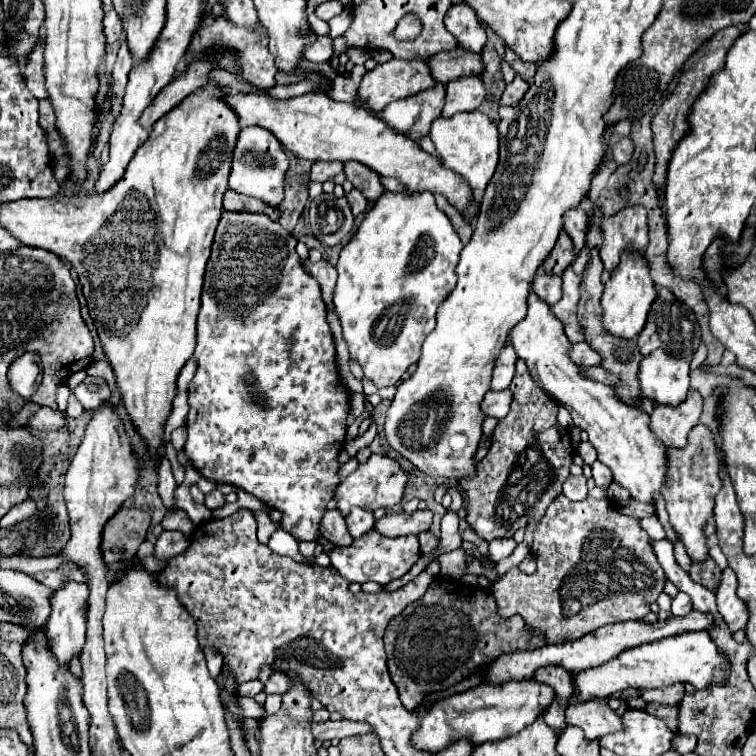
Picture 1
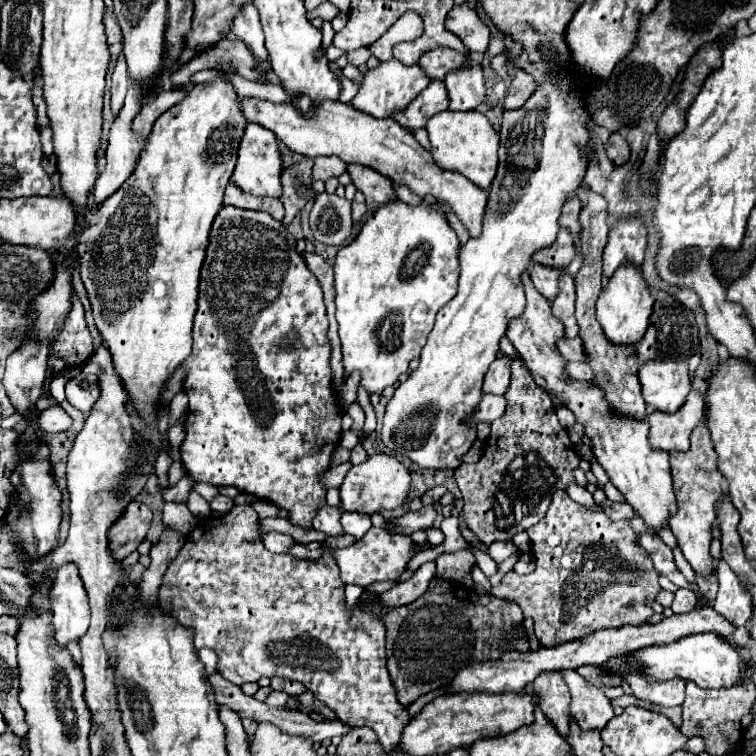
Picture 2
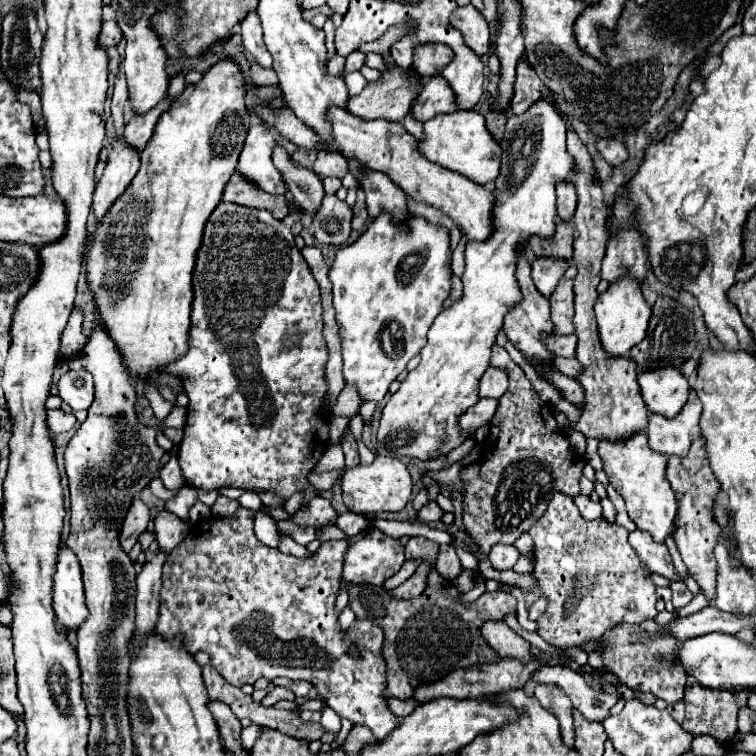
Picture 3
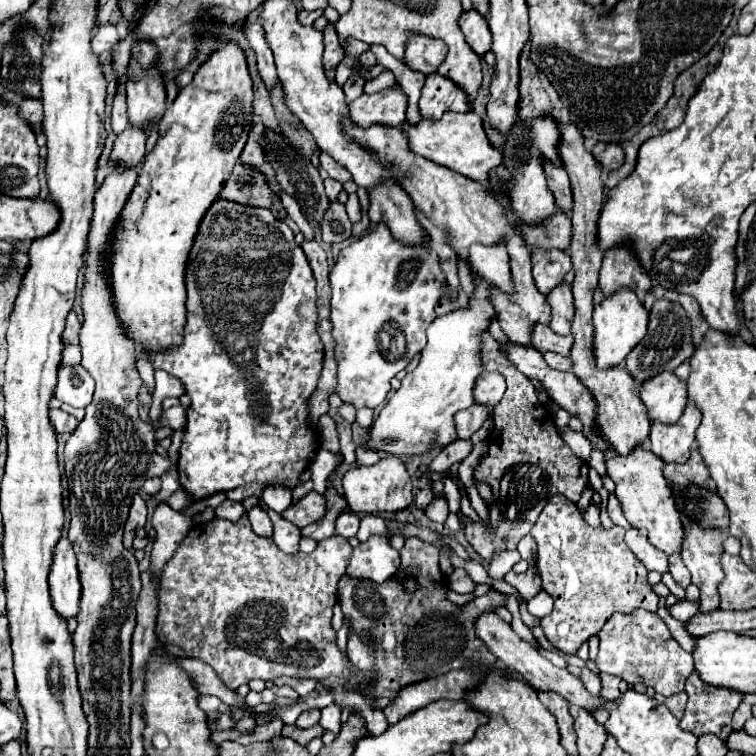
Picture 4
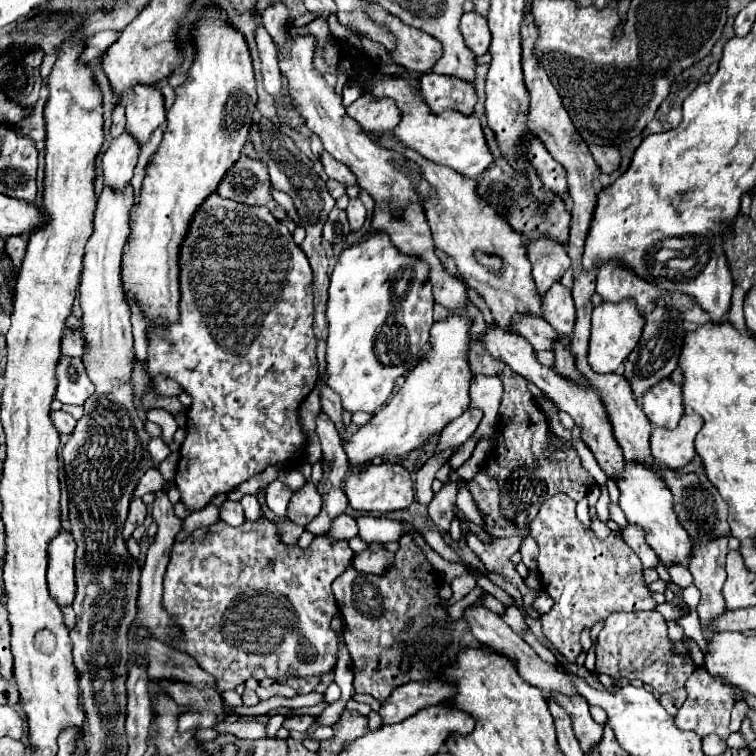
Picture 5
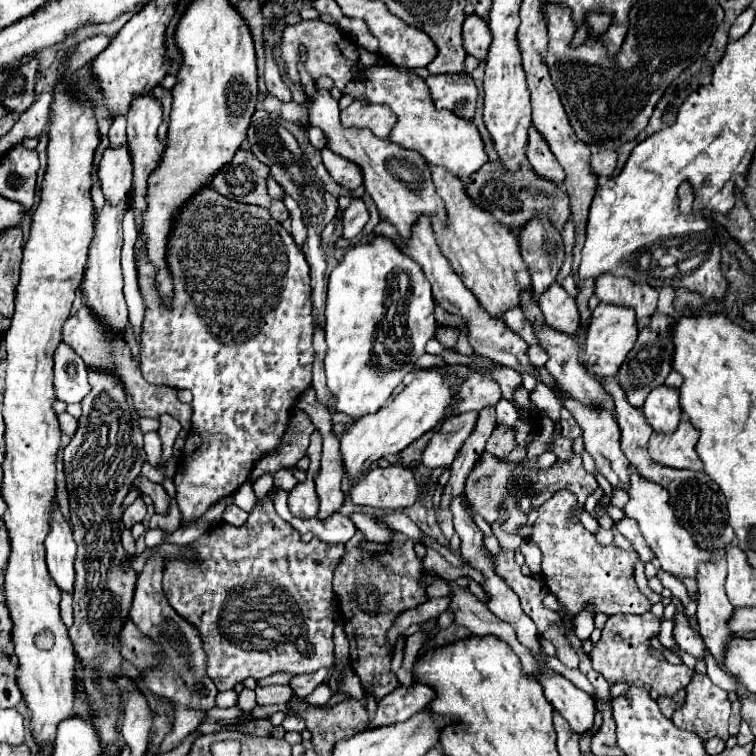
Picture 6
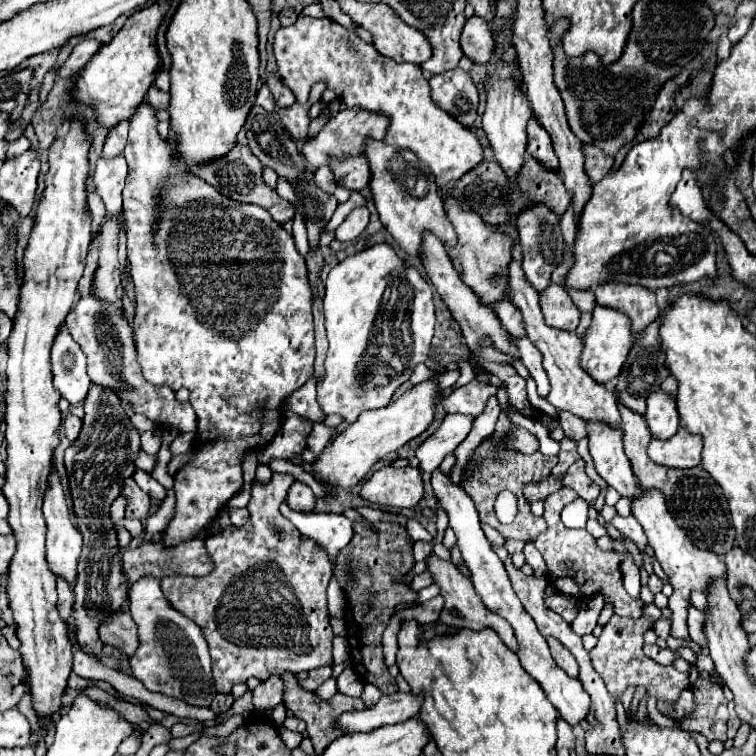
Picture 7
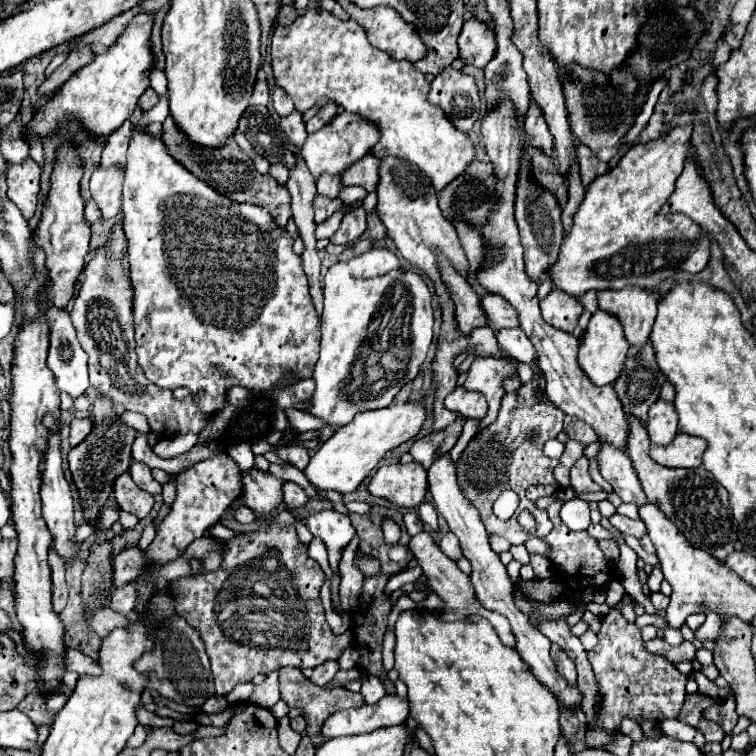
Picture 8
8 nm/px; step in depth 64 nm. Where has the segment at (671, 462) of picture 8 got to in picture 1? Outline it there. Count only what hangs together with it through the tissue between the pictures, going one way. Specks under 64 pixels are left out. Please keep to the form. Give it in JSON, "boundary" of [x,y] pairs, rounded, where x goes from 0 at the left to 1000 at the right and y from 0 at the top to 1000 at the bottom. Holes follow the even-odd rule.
{"boundary":[[[910,516],[910,526],[894,540],[865,540],[860,548],[860,569],[881,593],[905,593],[910,571],[926,558],[929,524],[923,516]]]}

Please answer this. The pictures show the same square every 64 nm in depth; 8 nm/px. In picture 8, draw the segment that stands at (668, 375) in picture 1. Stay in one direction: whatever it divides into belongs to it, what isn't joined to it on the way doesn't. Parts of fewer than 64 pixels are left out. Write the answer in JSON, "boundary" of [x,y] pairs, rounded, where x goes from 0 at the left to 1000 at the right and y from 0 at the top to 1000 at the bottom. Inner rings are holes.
{"boundary":[[[870,529],[862,534],[857,545],[857,561],[854,561],[857,577],[862,587],[868,590],[881,590],[892,582],[897,574],[897,556],[894,556],[894,540],[892,534],[884,534],[878,529]]]}

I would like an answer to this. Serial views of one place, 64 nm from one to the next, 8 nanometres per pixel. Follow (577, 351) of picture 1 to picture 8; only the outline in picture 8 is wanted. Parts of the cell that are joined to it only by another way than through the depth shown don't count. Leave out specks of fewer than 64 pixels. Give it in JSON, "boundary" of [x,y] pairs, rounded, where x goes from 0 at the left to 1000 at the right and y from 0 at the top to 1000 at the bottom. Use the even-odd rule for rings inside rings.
{"boundary":[[[640,386],[638,394],[635,394],[635,405],[643,415],[643,426],[646,431],[659,439],[664,434],[680,434],[685,431],[685,423],[683,423],[683,410],[659,389],[651,389],[651,386]]]}

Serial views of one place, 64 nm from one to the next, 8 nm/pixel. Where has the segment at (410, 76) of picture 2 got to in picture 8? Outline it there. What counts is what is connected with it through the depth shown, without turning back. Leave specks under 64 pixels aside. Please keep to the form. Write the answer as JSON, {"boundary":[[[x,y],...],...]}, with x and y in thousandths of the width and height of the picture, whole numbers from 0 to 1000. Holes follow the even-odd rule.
{"boundary":[[[452,148],[439,164],[405,183],[399,206],[407,217],[410,230],[418,238],[426,230],[455,230],[466,217],[471,217],[481,204],[487,204],[487,196],[492,196],[492,190],[497,190],[497,169],[492,169],[492,164],[476,164],[471,153],[460,153],[460,148]]]}

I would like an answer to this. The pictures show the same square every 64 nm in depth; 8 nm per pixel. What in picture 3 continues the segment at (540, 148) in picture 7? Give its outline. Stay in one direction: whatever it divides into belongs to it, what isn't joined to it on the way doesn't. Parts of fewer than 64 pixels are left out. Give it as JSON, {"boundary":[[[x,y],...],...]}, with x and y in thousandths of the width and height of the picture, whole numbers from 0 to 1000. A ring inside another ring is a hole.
{"boundary":[[[757,241],[735,243],[735,259],[738,259],[738,288],[754,291],[757,280],[762,278],[762,251]]]}

